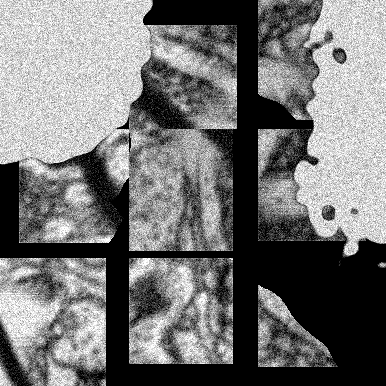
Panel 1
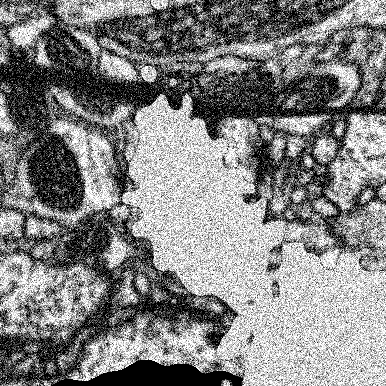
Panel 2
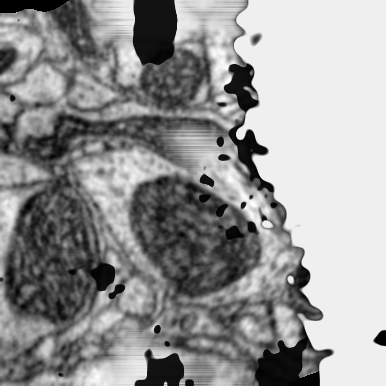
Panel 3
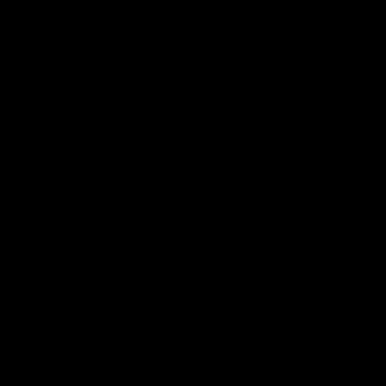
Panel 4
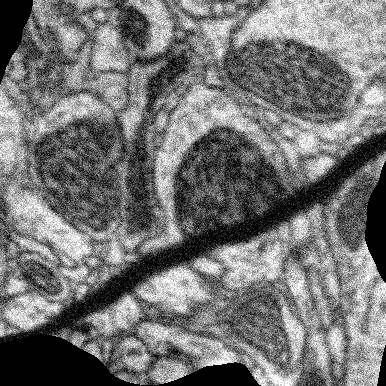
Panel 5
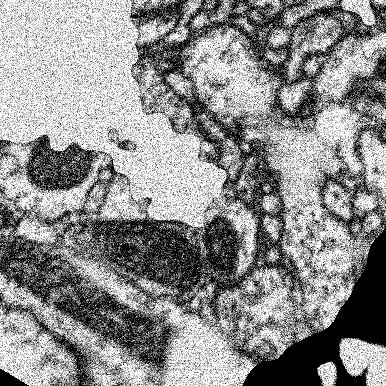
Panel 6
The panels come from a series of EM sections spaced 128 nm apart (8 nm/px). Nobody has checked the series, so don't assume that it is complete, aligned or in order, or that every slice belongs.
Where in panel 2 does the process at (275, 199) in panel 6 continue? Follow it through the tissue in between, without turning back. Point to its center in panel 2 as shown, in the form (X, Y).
(325, 150)

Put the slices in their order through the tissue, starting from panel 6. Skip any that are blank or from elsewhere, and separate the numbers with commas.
6, 2, 1, 5, 3

